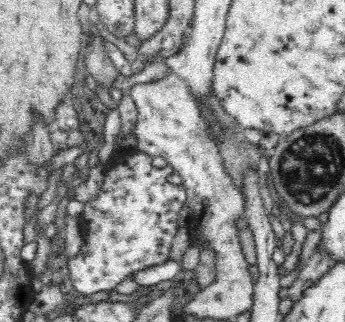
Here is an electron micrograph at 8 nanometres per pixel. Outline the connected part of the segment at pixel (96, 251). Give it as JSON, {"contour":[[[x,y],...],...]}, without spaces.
{"contour":[[[134,149],[114,151],[112,165],[104,173],[104,183],[100,185],[96,197],[84,201],[84,213],[80,215],[80,229],[82,229],[82,247],[74,259],[68,261],[70,279],[78,293],[92,295],[98,291],[114,291],[118,283],[130,279],[134,273],[148,269],[152,265],[162,265],[170,261],[170,247],[180,229],[178,225],[178,211],[184,201],[188,201],[188,191],[184,185],[172,185],[168,181],[174,171],[170,167],[156,169],[152,165],[152,155]]]}

